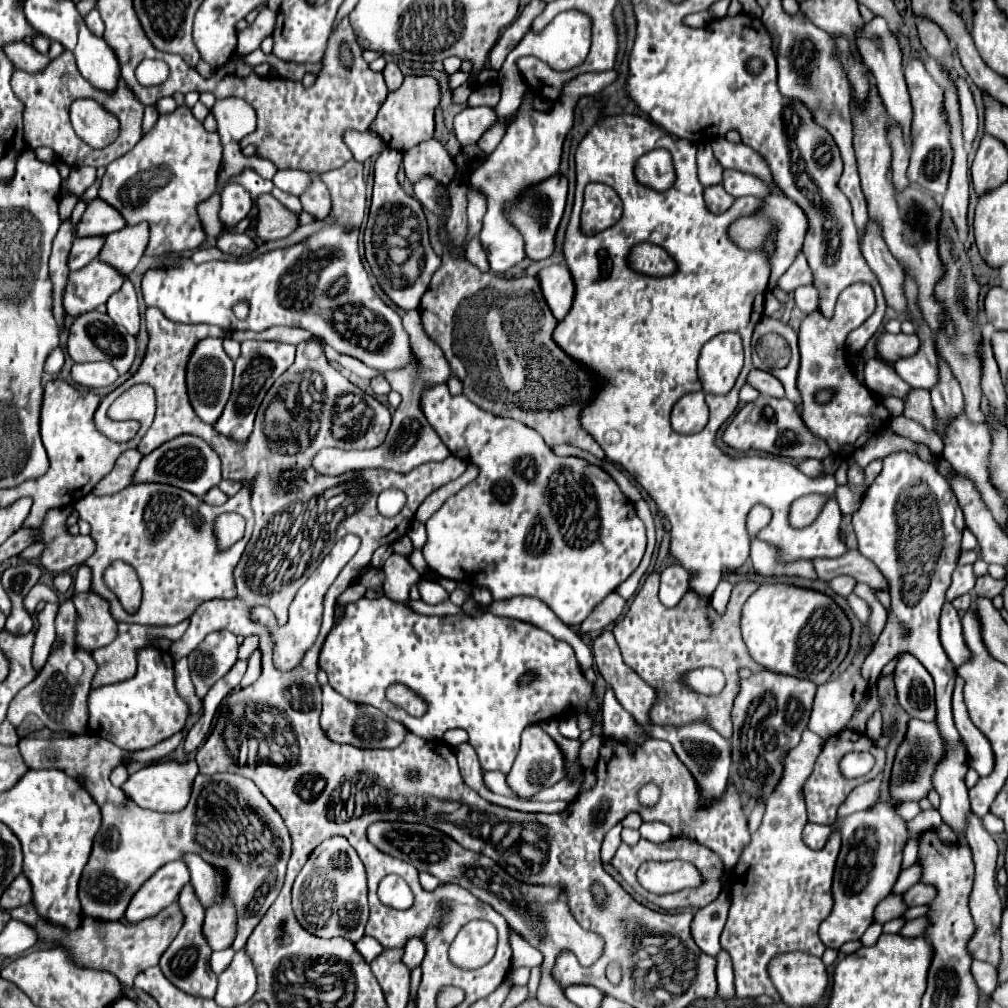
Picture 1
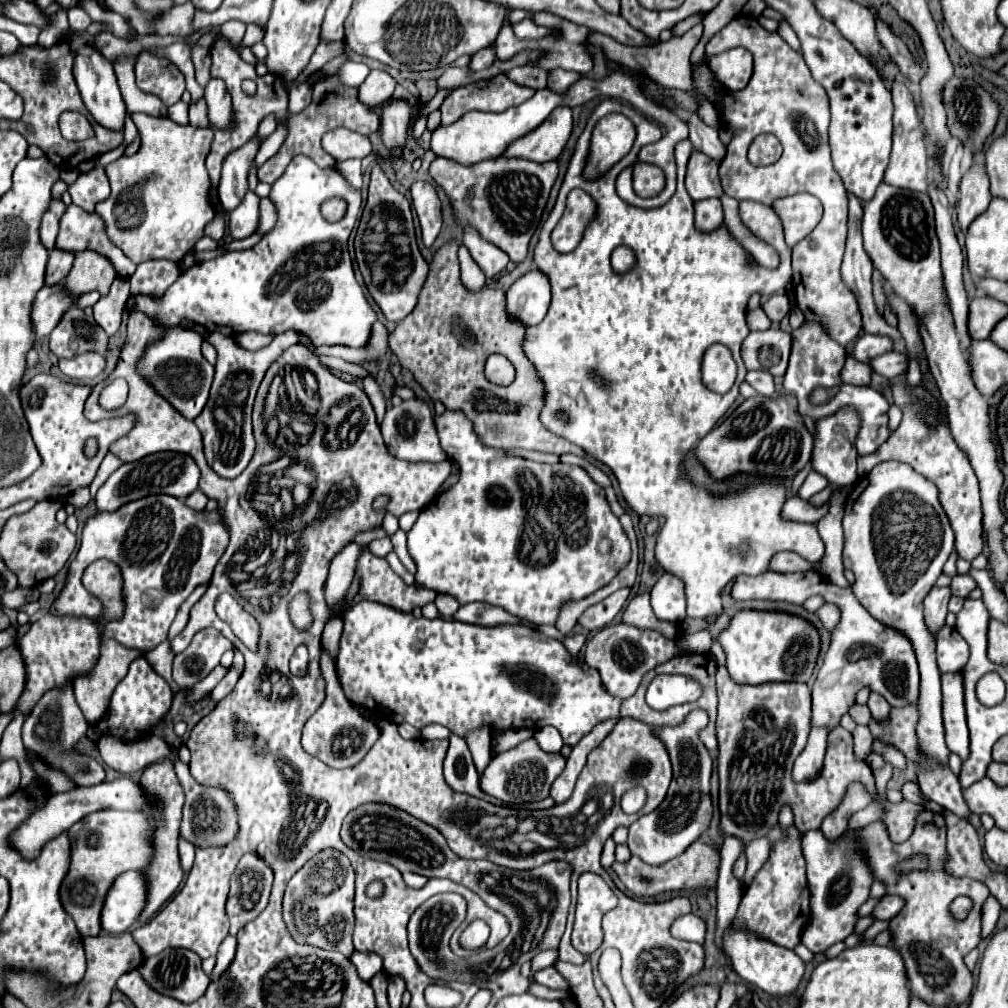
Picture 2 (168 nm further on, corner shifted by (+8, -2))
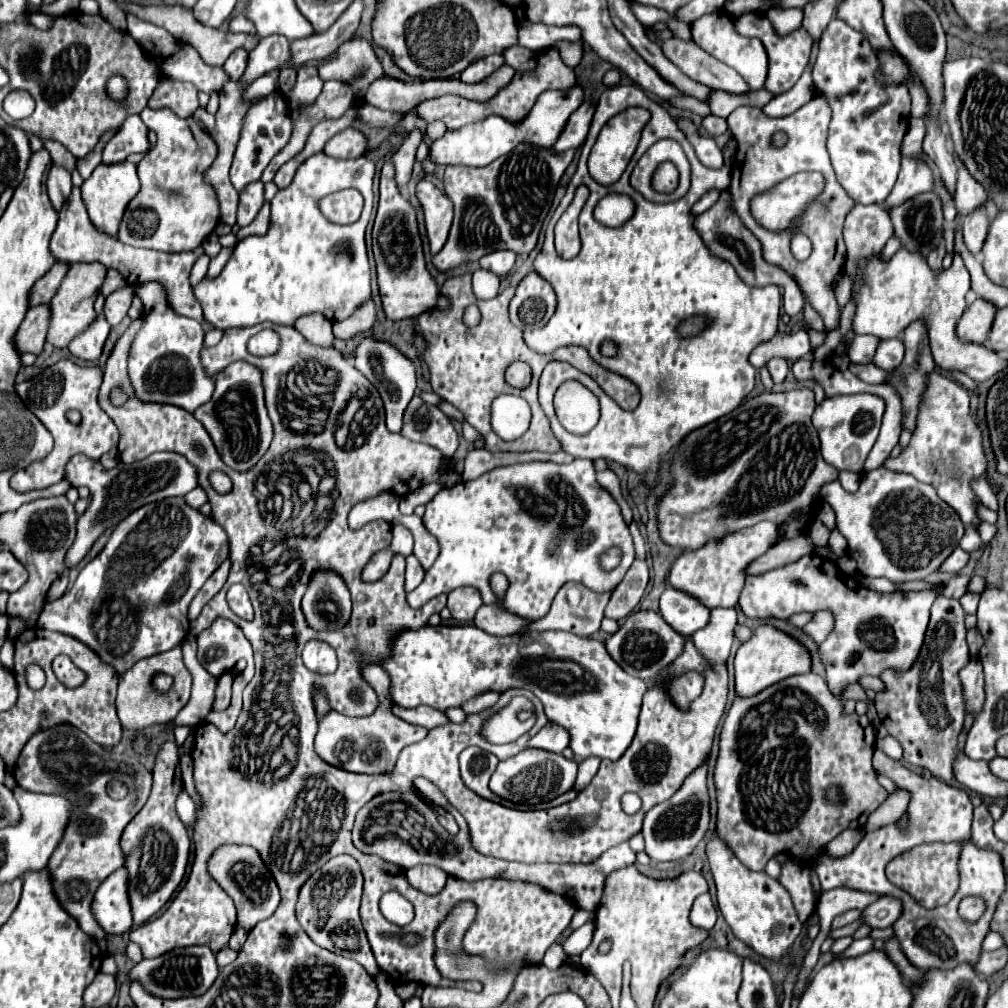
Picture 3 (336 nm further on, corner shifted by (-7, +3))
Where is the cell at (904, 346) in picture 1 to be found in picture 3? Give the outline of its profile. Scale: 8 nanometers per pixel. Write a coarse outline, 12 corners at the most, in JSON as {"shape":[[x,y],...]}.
{"shape":[[856,335],[850,343],[852,363],[870,363],[878,337]]}

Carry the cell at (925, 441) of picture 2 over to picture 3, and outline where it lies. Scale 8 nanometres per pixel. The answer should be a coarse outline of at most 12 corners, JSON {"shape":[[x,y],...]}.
{"shape":[[928,373],[912,439],[882,467],[982,523],[982,433],[962,385]]}

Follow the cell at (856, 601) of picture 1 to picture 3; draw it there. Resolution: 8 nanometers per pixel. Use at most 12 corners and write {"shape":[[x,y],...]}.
{"shape":[[820,611],[804,627],[816,643],[832,633],[832,613]]}

